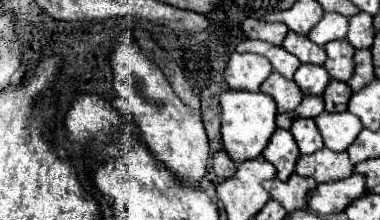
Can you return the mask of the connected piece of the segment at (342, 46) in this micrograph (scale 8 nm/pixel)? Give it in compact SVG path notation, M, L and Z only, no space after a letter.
M333 40L325 46L325 52L327 52L325 70L331 74L331 78L339 82L347 82L353 74L355 48L351 48L347 40Z

